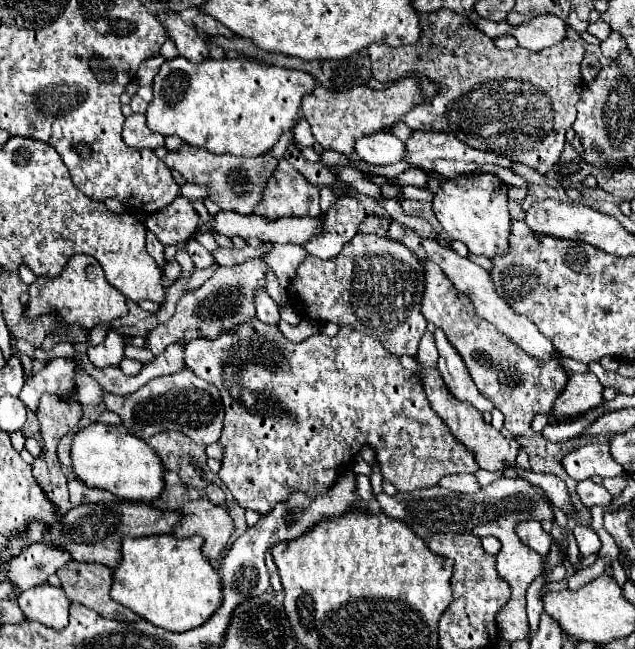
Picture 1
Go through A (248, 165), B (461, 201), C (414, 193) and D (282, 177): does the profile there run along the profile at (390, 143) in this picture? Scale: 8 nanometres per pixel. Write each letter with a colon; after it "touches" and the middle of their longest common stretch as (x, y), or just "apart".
A: apart
B: apart
C: apart
D: apart

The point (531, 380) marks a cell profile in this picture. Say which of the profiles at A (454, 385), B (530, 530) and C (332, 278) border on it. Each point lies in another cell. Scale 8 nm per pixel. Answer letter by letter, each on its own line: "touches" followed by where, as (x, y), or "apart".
A: touches (466, 367)
B: apart
C: touches (423, 291)

